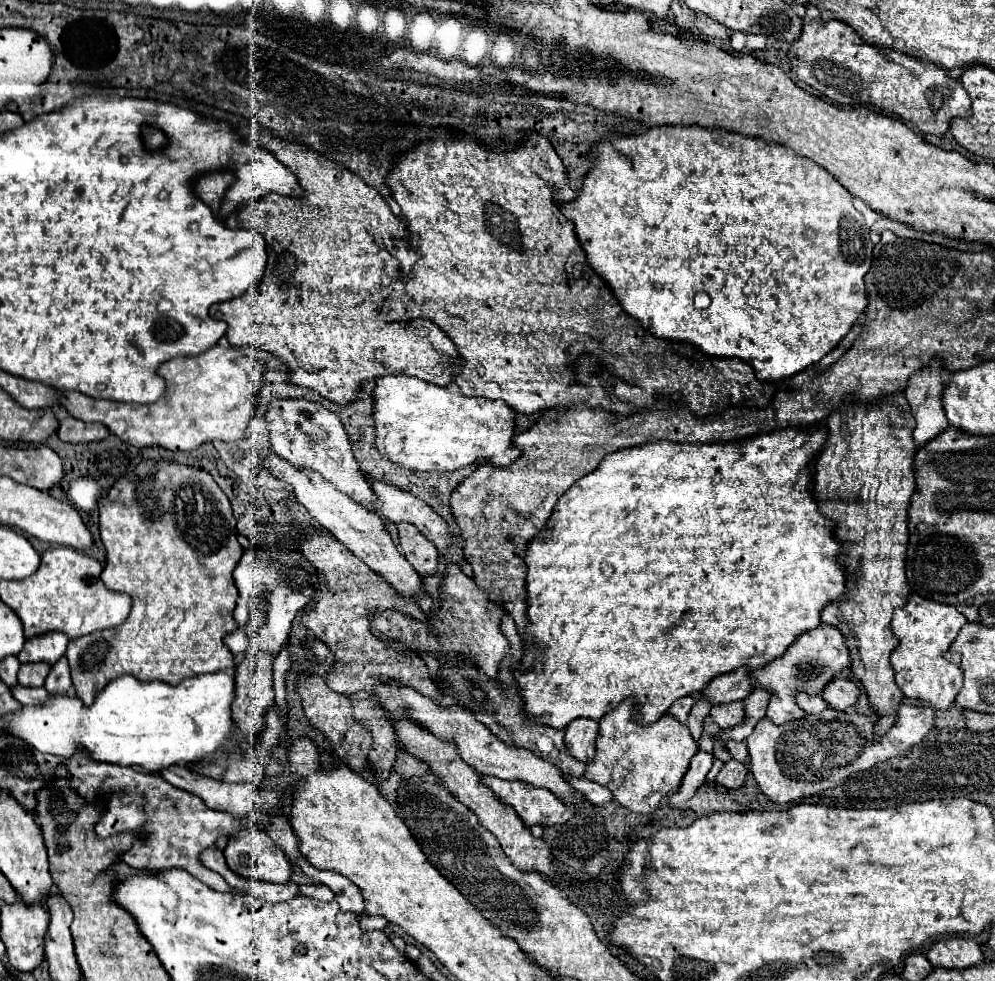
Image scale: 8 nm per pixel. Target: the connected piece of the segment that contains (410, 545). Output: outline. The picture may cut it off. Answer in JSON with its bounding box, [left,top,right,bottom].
[398,524,438,576]

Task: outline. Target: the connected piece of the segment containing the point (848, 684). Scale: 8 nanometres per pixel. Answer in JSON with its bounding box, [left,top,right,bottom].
[822,678,860,710]

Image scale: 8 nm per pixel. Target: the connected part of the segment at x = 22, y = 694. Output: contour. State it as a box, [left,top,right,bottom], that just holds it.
[12,684,52,706]

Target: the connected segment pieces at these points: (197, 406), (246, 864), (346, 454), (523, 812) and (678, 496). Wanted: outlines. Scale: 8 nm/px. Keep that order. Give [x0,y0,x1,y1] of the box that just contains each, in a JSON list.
[[66,344,266,450],[224,828,292,884],[266,400,378,510],[482,776,574,826],[516,424,846,730]]

